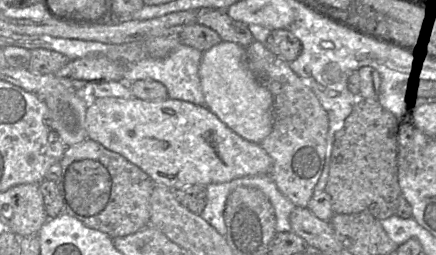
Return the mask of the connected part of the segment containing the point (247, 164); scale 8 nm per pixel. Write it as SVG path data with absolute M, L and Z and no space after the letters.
M89 99L85 128L88 139L123 156L145 172L156 185L172 190L270 174L272 168L271 157L259 144L236 134L206 106L183 100Z

